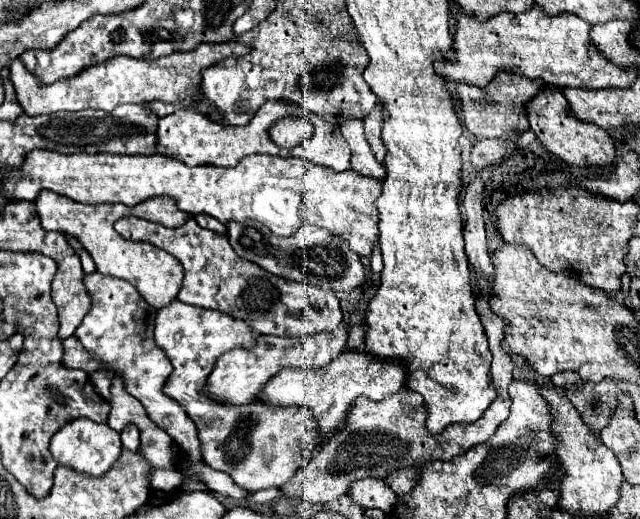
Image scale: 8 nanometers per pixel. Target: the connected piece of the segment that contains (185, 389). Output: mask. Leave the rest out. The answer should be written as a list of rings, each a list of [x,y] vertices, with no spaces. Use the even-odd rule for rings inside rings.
[[[174,299],[170,305],[162,307],[156,313],[154,323],[156,323],[154,341],[172,363],[172,373],[168,375],[168,379],[164,383],[164,393],[170,399],[178,401],[184,407],[186,415],[196,423],[198,437],[202,443],[202,457],[204,457],[206,465],[216,469],[216,471],[228,473],[234,479],[234,483],[246,491],[282,487],[284,483],[288,483],[292,479],[292,475],[298,471],[296,461],[304,455],[304,449],[306,447],[314,449],[314,445],[320,443],[318,423],[314,423],[312,415],[308,411],[294,411],[294,407],[288,407],[286,411],[270,411],[270,407],[262,407],[262,403],[258,403],[258,401],[248,403],[248,405],[238,405],[238,407],[220,407],[218,403],[206,399],[206,393],[204,393],[206,379],[208,379],[210,371],[214,369],[216,359],[222,353],[238,349],[238,347],[252,349],[256,345],[254,329],[242,319],[234,319],[234,317],[220,313],[220,311],[188,305],[188,303],[182,303],[178,299]]]

